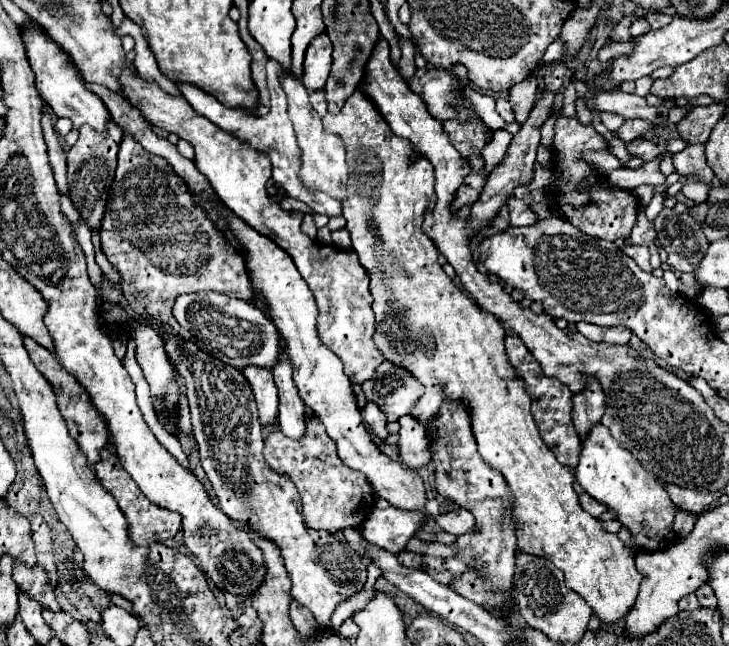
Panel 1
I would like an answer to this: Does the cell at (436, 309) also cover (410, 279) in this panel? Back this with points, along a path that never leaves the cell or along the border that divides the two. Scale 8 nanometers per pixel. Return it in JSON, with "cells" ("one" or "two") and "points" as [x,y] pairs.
{"cells":"one","points":[[418,301]]}

